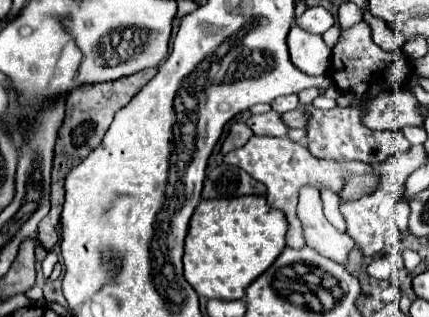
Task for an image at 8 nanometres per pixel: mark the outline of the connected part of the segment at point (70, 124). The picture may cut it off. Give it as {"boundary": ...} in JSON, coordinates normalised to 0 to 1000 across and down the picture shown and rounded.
{"boundary":[[[343,218],[343,224],[329,224],[319,237],[273,249],[273,256],[259,256],[259,262],[212,268],[212,281],[189,274],[189,281],[175,281],[156,300],[156,312],[152,312],[152,382],[138,407],[138,432],[133,432],[133,451],[128,451],[128,502],[124,502],[124,546],[119,546],[119,666],[91,710],[91,754],[96,754],[96,773],[110,792],[119,792],[119,779],[138,760],[133,710],[142,697],[142,653],[147,653],[147,615],[152,615],[152,596],[147,596],[152,552],[175,521],[184,521],[207,489],[212,470],[221,470],[235,451],[240,426],[249,420],[249,407],[263,382],[263,363],[282,338],[291,338],[310,312],[310,300],[338,262],[347,262],[361,243],[361,230],[366,230],[366,218]]]}

